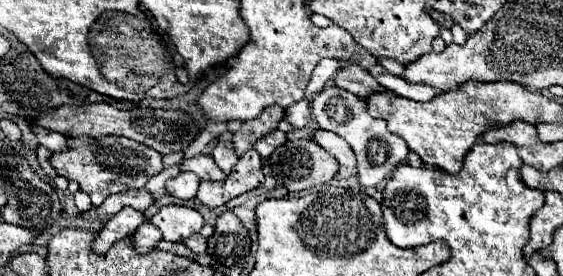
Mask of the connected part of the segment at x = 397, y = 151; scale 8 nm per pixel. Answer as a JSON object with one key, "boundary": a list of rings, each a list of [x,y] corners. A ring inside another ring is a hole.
{"boundary":[[[328,86],[314,96],[312,116],[322,130],[330,130],[330,132],[342,136],[352,146],[356,160],[358,160],[356,174],[358,174],[358,180],[362,186],[376,186],[382,180],[390,178],[390,174],[396,170],[396,166],[402,164],[408,156],[406,142],[400,136],[388,132],[384,120],[372,118],[364,106],[364,100],[356,98],[354,94],[338,88],[338,86]]]}

